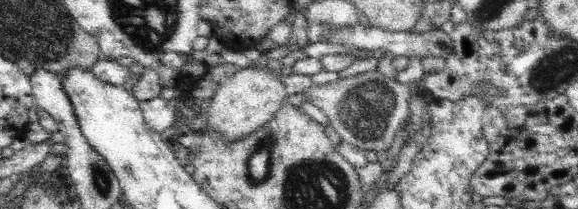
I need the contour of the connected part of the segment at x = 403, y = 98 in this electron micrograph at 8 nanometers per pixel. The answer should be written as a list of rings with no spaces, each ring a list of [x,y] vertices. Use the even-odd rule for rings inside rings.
[[[378,70],[360,73],[351,77],[337,80],[336,82],[323,85],[311,85],[306,89],[307,99],[329,118],[330,125],[340,135],[342,141],[355,144],[359,149],[375,149],[379,152],[381,149],[387,149],[393,143],[395,131],[403,123],[407,116],[409,98],[412,96],[411,85],[415,83],[401,83],[398,80],[391,80],[381,74]]]

